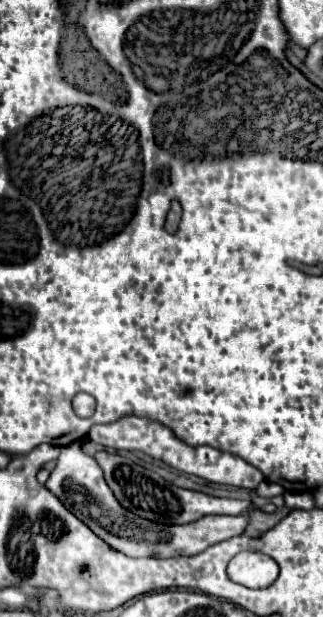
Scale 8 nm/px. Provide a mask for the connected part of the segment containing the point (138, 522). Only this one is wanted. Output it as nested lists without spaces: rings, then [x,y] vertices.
[[[72,443],[62,449],[54,471],[50,473],[46,487],[62,501],[66,509],[70,509],[80,521],[84,521],[100,539],[104,539],[112,549],[122,551],[130,557],[178,557],[178,555],[194,555],[204,551],[206,547],[236,537],[246,527],[246,517],[226,517],[226,515],[206,515],[194,523],[186,525],[160,525],[148,519],[140,519],[138,515],[126,511],[116,499],[110,487],[104,483],[102,469],[96,459],[86,455],[80,449],[80,443]]]

